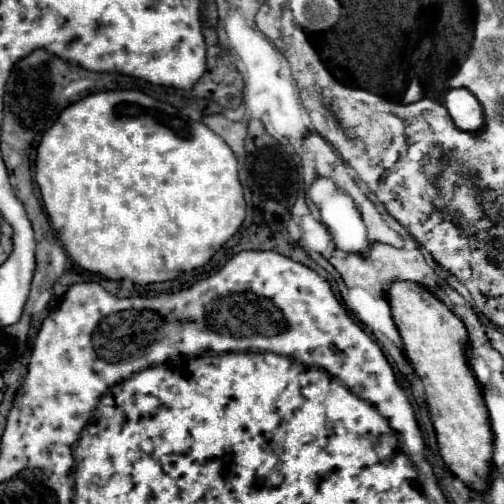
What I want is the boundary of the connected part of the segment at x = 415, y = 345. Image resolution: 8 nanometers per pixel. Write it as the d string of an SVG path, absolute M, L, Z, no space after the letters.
M393 283L387 299L403 337L407 359L425 387L425 399L443 461L469 489L487 493L493 463L493 433L479 383L469 369L469 335L463 321L417 283Z

